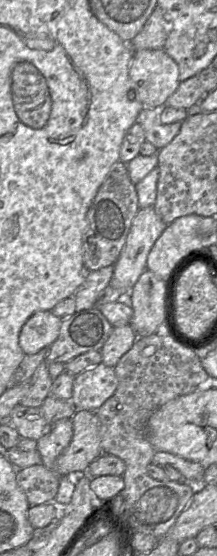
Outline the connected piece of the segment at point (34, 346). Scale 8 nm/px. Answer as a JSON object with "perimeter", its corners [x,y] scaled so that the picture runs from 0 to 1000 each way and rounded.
{"perimeter":[[[235,559],[157,563],[88,601],[88,621],[120,638],[175,635],[226,624],[272,604],[290,574],[253,568]]]}

